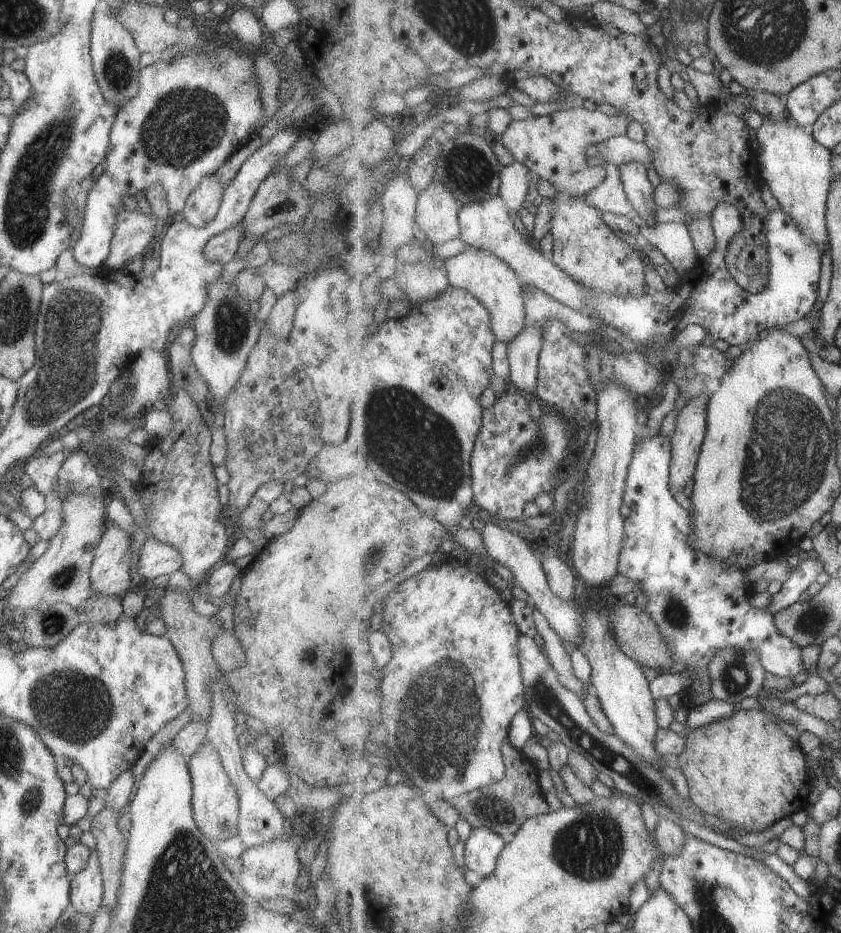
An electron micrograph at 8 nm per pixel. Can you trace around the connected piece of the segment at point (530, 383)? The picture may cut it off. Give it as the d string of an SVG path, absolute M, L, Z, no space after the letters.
M541 322L526 329L509 345L511 382L526 396L535 394L539 386L540 358L544 336Z

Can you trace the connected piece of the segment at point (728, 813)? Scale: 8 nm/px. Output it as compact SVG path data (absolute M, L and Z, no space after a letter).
M742 706L731 718L690 731L687 740L688 749L678 760L691 790L690 798L703 812L756 833L811 805L813 779L806 766L807 754L804 754L798 740L790 738L763 711L755 708L747 710Z

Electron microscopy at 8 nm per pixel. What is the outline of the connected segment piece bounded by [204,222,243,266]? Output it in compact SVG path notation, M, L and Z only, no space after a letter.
M241 222L233 228L227 229L221 234L215 235L205 246L204 253L206 261L210 263L219 263L225 266L234 258L238 246L243 238Z

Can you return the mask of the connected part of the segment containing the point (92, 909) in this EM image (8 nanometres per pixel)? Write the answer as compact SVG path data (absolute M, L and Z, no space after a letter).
M96 849L88 865L74 875L70 892L71 906L80 913L94 916L103 904L103 879Z

